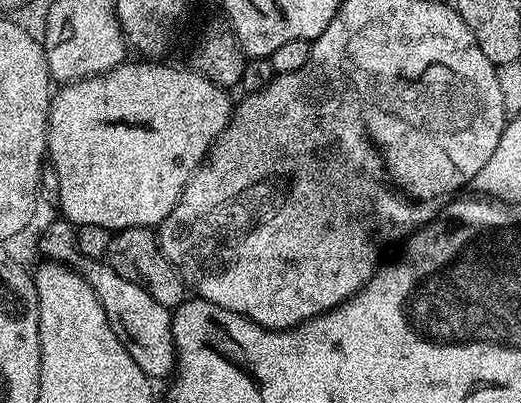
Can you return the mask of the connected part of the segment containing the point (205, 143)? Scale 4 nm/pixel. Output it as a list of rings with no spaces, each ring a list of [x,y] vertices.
[[[124,61],[120,67],[94,75],[88,79],[78,79],[76,83],[62,84],[51,96],[51,112],[47,118],[47,154],[49,165],[56,170],[59,197],[58,210],[62,218],[66,219],[76,228],[81,225],[101,225],[112,233],[123,231],[126,227],[158,228],[160,223],[173,213],[173,205],[181,197],[185,185],[191,180],[191,175],[199,168],[203,158],[207,156],[215,139],[229,125],[233,110],[233,99],[230,99],[228,88],[218,87],[213,81],[206,79],[200,71],[183,67],[166,67],[163,61],[143,61],[147,63],[131,63]]]

